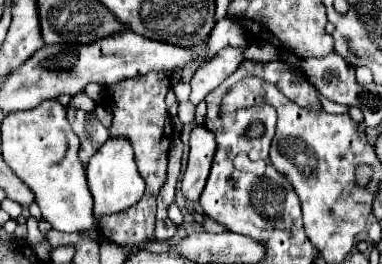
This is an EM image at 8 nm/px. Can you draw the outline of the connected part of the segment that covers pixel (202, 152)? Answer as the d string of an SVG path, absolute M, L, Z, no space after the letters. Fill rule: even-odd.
M195 126L191 130L189 144L189 162L181 180L181 190L189 202L197 202L205 188L213 164L213 154L217 152L217 142L211 130L205 130L205 126Z

